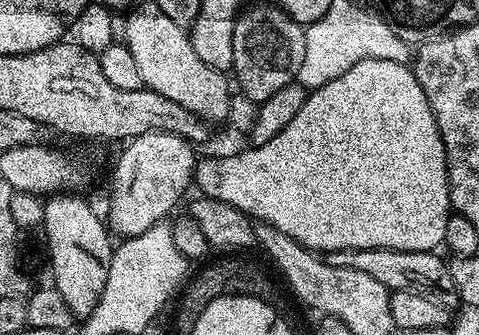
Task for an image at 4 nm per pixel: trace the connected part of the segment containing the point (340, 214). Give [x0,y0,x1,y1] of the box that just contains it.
[193,60,452,254]

